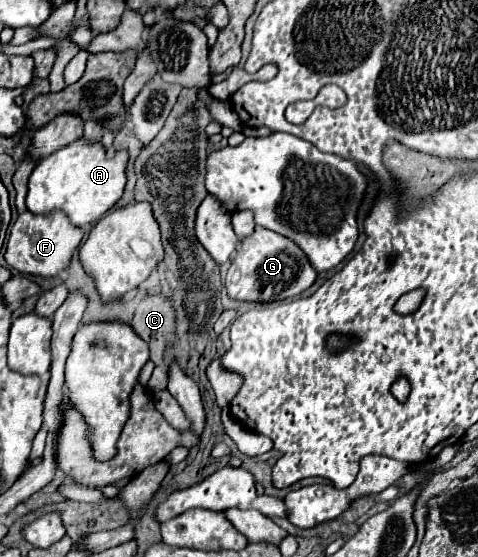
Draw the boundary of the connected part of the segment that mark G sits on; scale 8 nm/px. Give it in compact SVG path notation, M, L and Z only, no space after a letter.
M261 225L255 227L253 235L243 239L229 271L227 271L227 293L237 301L285 301L289 297L301 295L315 281L317 273L311 269L303 251L283 235L269 231Z

